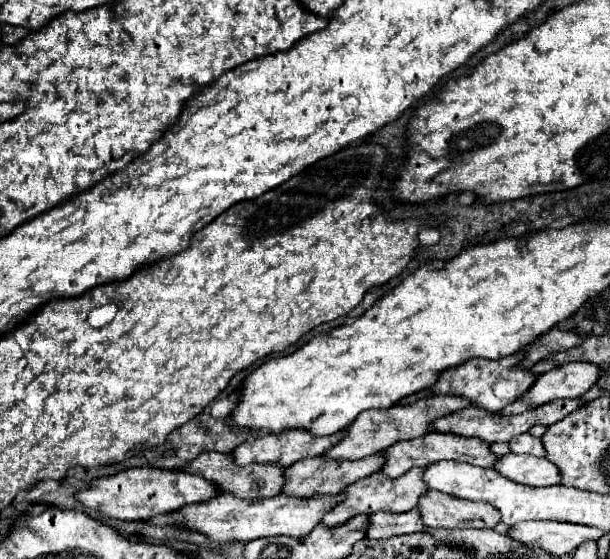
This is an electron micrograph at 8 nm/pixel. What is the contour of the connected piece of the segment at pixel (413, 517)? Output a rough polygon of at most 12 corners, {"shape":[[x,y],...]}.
{"shape":[[417,509],[369,515],[367,539],[421,531]]}

